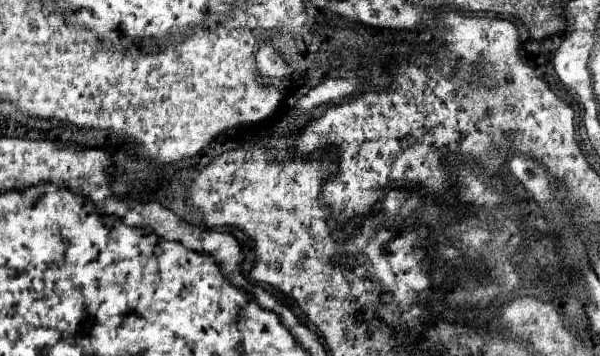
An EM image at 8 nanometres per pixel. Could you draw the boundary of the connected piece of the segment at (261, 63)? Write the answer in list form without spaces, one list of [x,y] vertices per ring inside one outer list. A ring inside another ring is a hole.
[[[263,44],[259,50],[257,50],[257,68],[263,76],[269,76],[269,78],[287,78],[291,72],[285,64],[285,60],[267,44]]]

